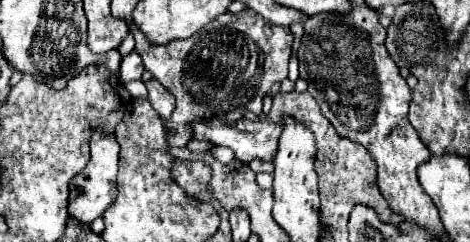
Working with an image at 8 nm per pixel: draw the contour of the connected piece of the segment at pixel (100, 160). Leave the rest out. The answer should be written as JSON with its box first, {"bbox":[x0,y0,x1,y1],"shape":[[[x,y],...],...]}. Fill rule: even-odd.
{"bbox":[68,131,120,223],"shape":[[[94,131],[90,141],[90,161],[88,165],[70,181],[70,197],[68,197],[68,213],[82,223],[92,223],[100,217],[116,199],[116,175],[118,175],[118,157],[120,147],[112,135],[104,135],[102,131]]]}

